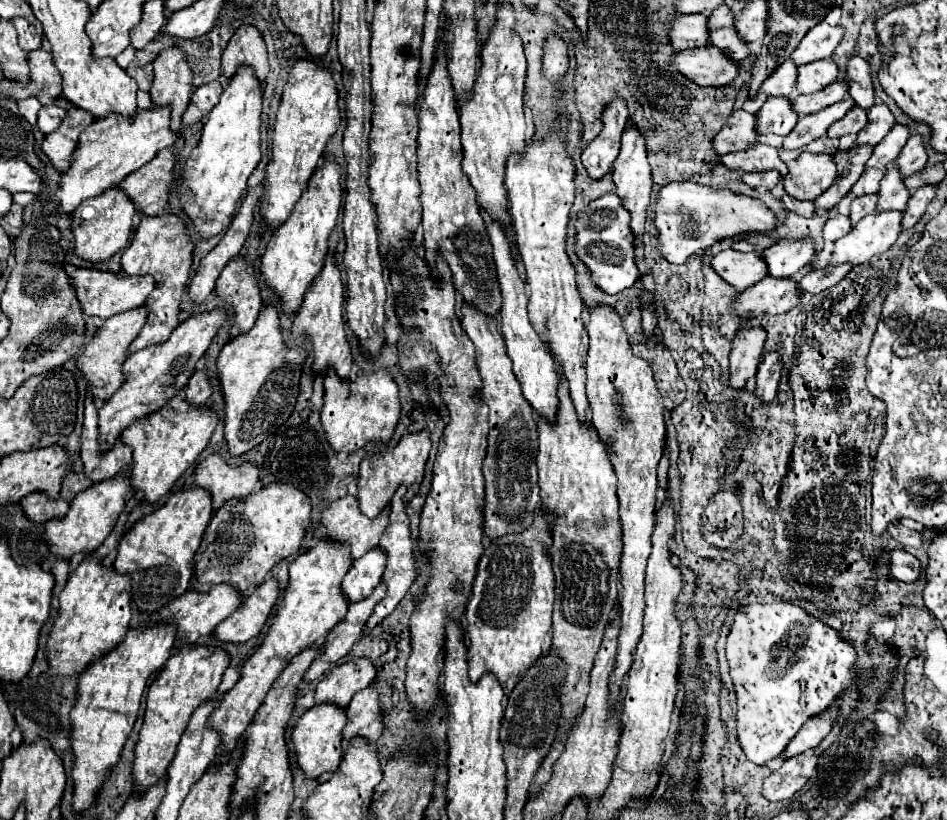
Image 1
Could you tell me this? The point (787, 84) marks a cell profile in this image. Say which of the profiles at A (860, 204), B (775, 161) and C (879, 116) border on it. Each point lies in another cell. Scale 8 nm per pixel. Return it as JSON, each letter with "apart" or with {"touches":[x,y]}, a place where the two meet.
{"A":"apart","B":"apart","C":"apart"}

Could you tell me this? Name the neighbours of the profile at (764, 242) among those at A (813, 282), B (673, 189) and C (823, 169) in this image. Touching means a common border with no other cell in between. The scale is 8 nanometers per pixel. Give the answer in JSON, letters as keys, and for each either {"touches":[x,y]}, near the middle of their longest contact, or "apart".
{"A":"apart","B":{"touches":[749,233]},"C":"apart"}

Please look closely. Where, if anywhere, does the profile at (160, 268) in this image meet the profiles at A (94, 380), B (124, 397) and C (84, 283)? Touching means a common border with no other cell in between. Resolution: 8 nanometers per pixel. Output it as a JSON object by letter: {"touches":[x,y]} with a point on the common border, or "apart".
{"A":{"touches":[141,328]},"B":{"touches":[159,342]},"C":{"touches":[140,275]}}

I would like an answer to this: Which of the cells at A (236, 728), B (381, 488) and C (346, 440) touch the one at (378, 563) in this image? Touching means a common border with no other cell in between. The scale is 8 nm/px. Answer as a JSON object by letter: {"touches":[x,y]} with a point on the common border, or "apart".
{"A":{"touches":[342,581]},"B":"apart","C":"apart"}

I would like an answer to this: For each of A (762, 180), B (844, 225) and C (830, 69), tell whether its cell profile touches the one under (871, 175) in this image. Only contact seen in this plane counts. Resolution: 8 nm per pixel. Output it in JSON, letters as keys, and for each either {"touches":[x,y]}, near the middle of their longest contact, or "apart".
{"A":"apart","B":"apart","C":"apart"}

